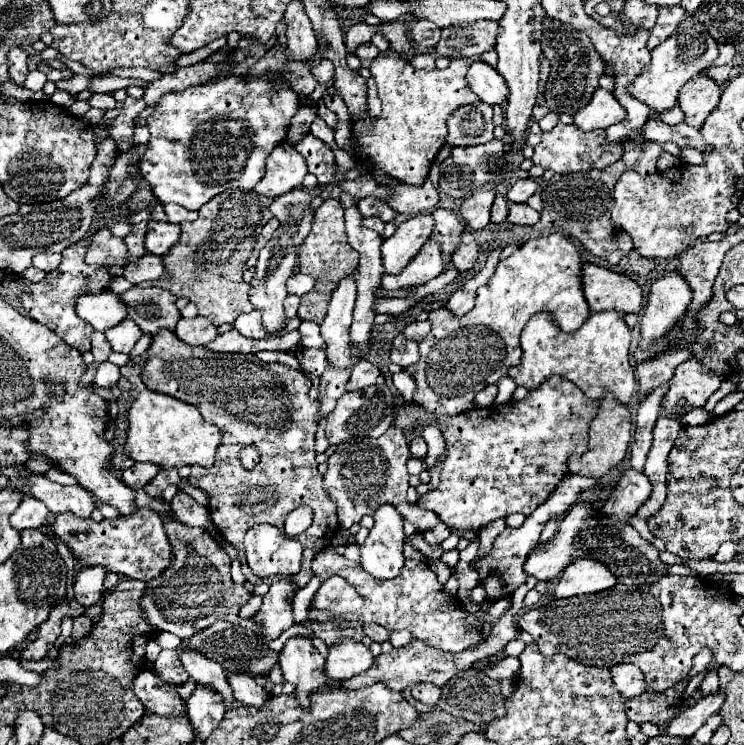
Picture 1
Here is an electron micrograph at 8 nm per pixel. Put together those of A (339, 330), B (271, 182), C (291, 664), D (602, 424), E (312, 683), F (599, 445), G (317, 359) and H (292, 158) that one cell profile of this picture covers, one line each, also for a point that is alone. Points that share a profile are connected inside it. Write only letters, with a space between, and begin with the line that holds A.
A
B H
C E
D F
G

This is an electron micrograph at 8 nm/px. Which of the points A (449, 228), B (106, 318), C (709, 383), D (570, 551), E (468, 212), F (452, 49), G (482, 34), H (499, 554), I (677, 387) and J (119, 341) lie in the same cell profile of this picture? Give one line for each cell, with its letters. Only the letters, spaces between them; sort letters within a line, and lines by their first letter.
A
B
C I
D
E
F G
H
J

